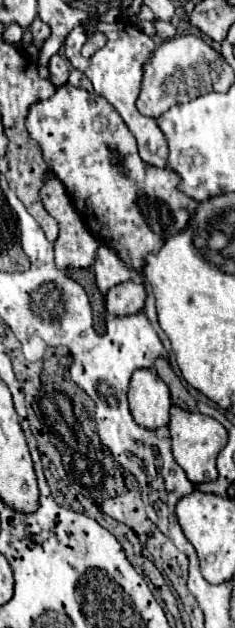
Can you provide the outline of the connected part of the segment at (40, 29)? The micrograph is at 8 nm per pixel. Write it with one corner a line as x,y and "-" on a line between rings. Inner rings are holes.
39,17
31,23
31,27
29,27
29,31
31,31
31,35
33,35
33,39
35,39
35,43
43,43
47,37
49,37
49,33
51,33
51,29
49,29
49,25
45,25

